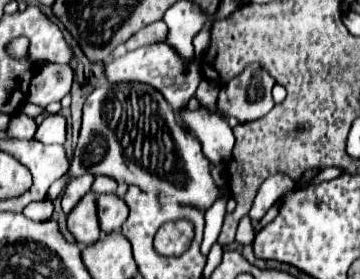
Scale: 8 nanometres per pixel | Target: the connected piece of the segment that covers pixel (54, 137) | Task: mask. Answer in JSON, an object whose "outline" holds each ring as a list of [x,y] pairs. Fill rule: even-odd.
{"outline":[[[47,115],[43,119],[43,123],[39,125],[37,133],[35,133],[35,139],[45,143],[45,145],[51,145],[51,143],[59,143],[63,145],[65,143],[65,117],[63,115]]]}

